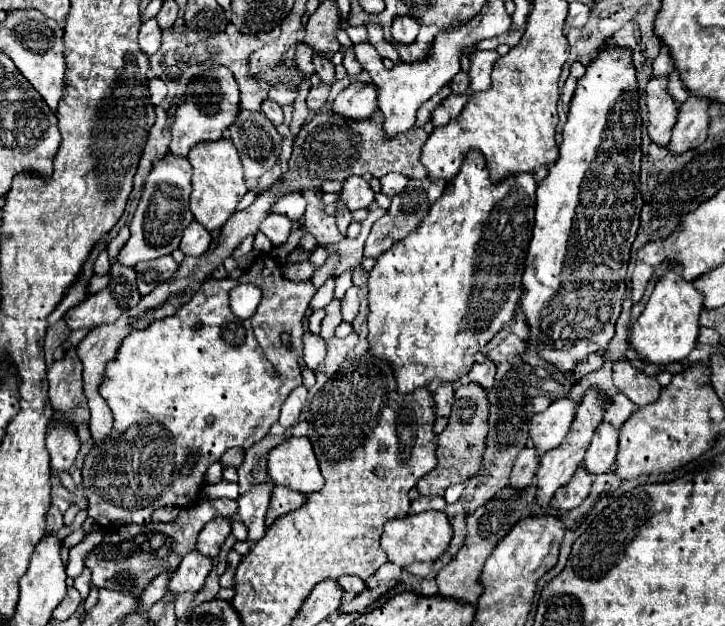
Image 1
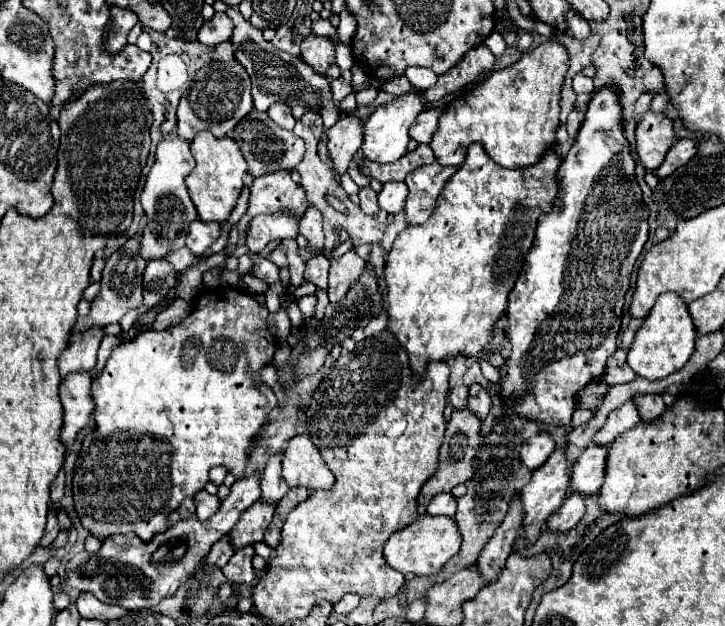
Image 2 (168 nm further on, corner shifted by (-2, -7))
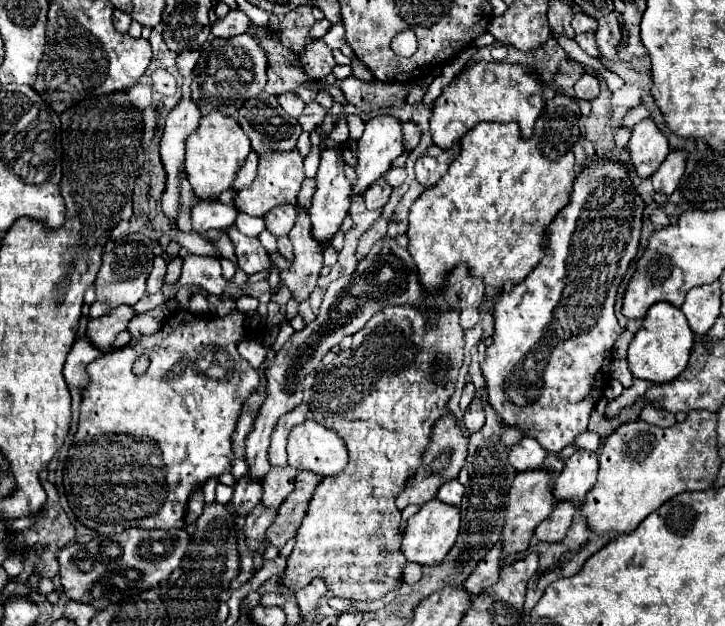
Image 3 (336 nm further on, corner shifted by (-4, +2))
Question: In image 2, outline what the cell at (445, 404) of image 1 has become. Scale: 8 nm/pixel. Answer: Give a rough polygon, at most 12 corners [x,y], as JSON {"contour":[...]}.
{"contour":[[452,387],[448,401],[454,409],[466,407],[468,387]]}

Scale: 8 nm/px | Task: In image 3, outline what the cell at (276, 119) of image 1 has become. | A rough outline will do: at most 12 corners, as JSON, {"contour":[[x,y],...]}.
{"contour":[[294,92],[278,96],[292,118],[302,114],[304,102]]}

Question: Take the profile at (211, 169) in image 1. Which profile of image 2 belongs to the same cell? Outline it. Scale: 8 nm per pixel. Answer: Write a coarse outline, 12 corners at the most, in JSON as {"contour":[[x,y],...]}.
{"contour":[[200,133],[186,183],[200,221],[222,223],[244,189],[230,137]]}

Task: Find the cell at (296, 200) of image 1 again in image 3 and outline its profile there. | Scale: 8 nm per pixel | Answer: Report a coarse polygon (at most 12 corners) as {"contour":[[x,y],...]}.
{"contour":[[238,214],[236,226],[248,236],[264,230],[264,220]]}

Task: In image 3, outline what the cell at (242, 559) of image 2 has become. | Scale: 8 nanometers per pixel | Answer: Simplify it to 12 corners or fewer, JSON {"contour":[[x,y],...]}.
{"contour":[[258,504],[246,516],[248,546],[256,550],[274,522],[276,508]]}

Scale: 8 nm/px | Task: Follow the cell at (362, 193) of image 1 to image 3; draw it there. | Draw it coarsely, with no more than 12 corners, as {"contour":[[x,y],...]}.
{"contour":[[382,178],[364,194],[370,210],[384,208],[392,186]]}

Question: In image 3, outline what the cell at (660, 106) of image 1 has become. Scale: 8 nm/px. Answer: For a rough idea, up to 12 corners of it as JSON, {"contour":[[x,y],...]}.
{"contour":[[648,118],[634,126],[630,162],[650,178],[670,154],[666,136]]}

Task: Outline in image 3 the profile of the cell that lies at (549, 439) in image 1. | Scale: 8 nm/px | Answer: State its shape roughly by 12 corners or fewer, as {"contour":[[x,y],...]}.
{"contour":[[532,438],[508,452],[516,472],[538,470],[548,452]]}

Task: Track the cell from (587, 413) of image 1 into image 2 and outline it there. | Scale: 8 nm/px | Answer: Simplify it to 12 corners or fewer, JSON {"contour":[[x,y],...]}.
{"contour":[[554,449],[522,489],[524,531],[534,543],[566,499],[566,449]]}

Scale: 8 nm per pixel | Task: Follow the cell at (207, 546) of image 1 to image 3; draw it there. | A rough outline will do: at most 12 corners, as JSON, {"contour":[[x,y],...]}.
{"contour":[[272,466],[264,476],[262,504],[278,508],[294,490],[298,470]]}

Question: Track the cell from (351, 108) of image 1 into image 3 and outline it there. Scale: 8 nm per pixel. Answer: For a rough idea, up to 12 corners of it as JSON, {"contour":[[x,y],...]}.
{"contour":[[322,152],[308,214],[312,238],[326,246],[348,216],[344,158]]}

